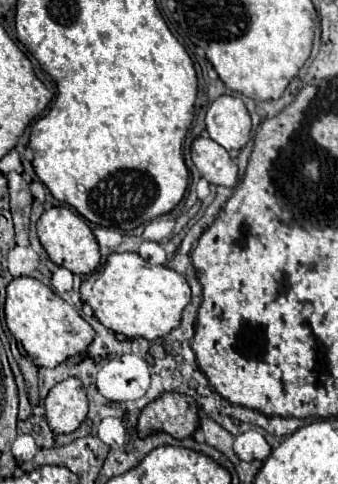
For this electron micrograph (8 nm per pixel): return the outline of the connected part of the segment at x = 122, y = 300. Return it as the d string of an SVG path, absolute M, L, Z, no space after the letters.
M112 253L106 265L82 281L81 299L94 309L94 317L114 333L148 341L166 337L180 325L182 311L190 303L190 285L184 275L166 265L150 265L138 253Z

